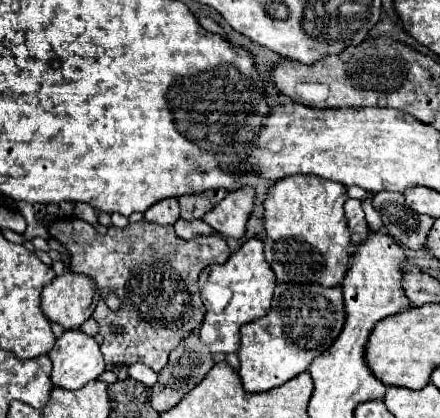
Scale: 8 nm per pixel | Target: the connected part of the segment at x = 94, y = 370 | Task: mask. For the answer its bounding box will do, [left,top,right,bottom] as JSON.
[48,330,106,390]

